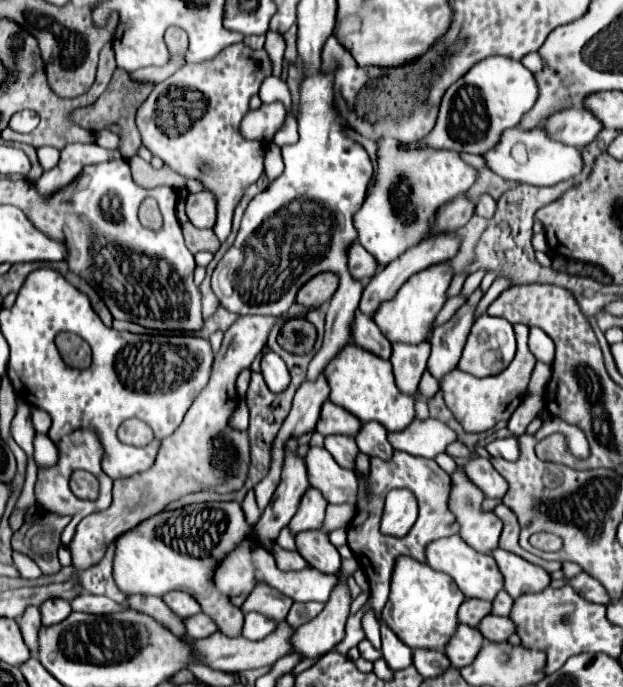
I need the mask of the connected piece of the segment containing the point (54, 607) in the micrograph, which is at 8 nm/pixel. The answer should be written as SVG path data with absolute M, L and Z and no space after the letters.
M49 600L39 606L43 616L43 626L53 626L63 622L71 614L71 606L65 600Z

